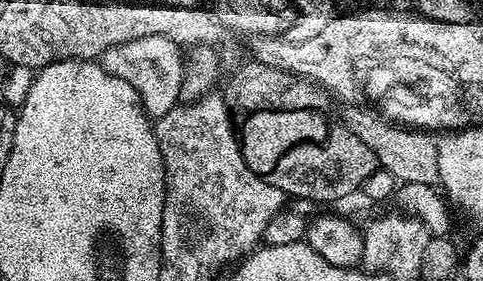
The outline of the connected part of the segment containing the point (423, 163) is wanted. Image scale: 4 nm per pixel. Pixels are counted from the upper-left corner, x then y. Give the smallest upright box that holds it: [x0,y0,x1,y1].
[345,105,438,184]

